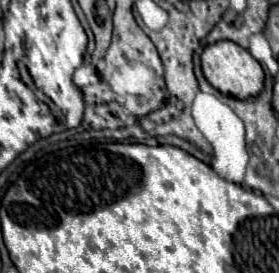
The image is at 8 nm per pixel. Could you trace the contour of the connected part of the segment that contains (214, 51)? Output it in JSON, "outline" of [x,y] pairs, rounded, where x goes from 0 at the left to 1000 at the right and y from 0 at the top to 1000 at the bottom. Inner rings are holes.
{"outline":[[[785,147],[771,161],[749,161],[728,176],[720,198],[720,249],[735,286],[763,322],[778,322],[792,344],[821,344],[842,359],[900,359],[921,352],[943,330],[943,249],[935,234],[857,161],[828,147]]]}

